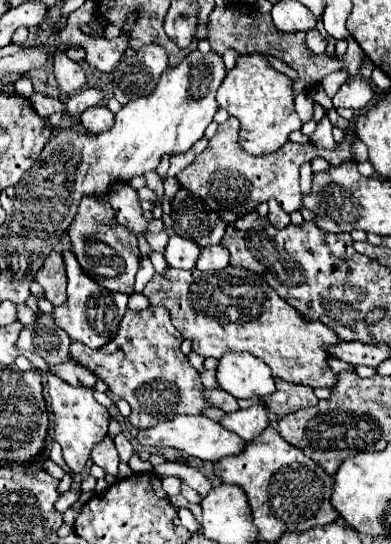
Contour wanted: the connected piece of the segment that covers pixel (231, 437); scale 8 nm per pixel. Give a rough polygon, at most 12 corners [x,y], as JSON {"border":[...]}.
{"border":[[178,414],[140,430],[142,446],[170,446],[218,462],[246,442],[222,424]]}

